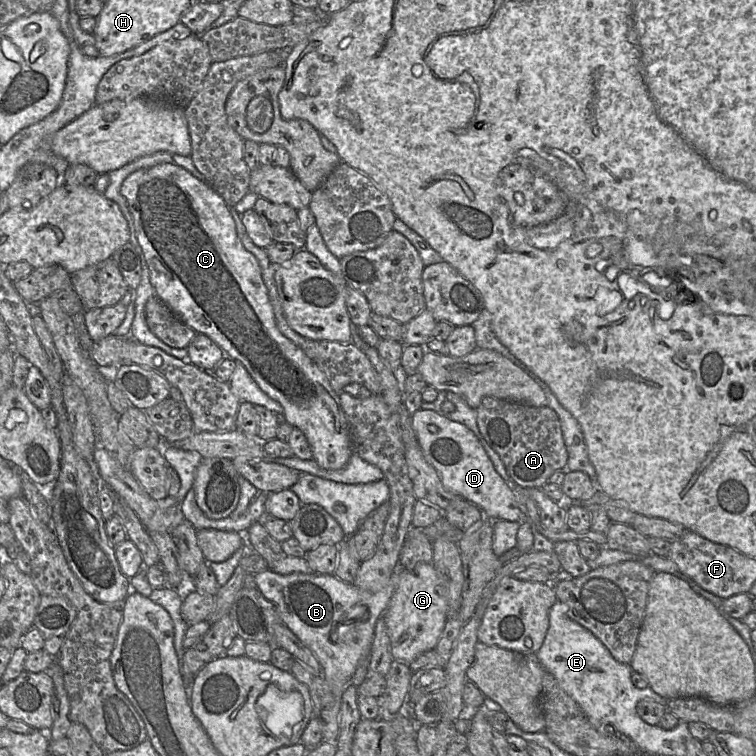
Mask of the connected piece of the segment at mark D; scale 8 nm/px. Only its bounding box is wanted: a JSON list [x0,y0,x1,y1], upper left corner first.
[412,409,527,523]

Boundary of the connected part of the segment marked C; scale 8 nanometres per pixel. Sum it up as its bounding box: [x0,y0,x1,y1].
[120,162,353,470]

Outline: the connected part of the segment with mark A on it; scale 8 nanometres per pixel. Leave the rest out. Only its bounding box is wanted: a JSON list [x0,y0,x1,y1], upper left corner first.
[476,397,568,488]

